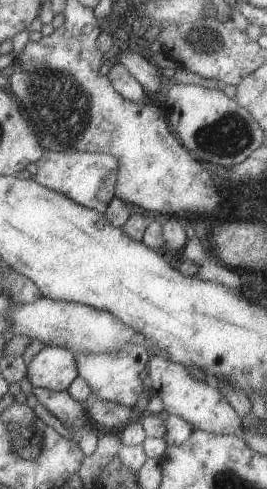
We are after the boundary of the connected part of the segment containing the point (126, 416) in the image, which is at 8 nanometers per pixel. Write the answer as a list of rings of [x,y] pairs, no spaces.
[[[96,399],[94,403],[80,403],[84,404],[88,415],[92,421],[100,423],[102,427],[114,429],[114,431],[122,432],[124,425],[128,425],[132,419],[140,419],[141,411],[132,409],[127,406],[118,405],[118,403],[111,403]]]

